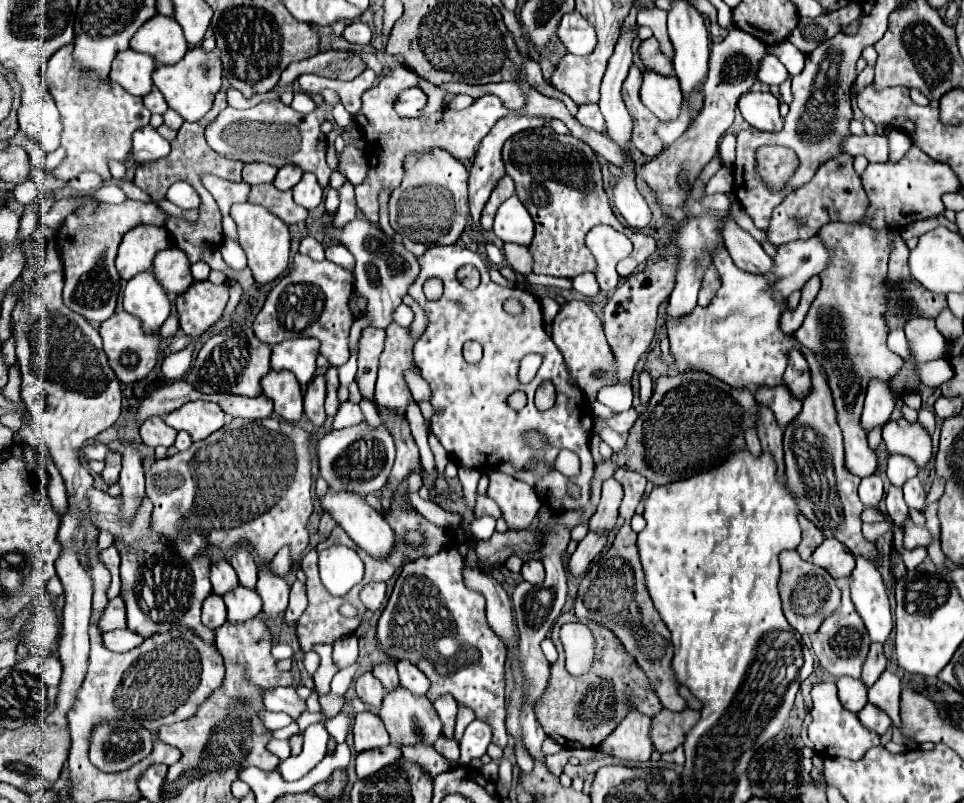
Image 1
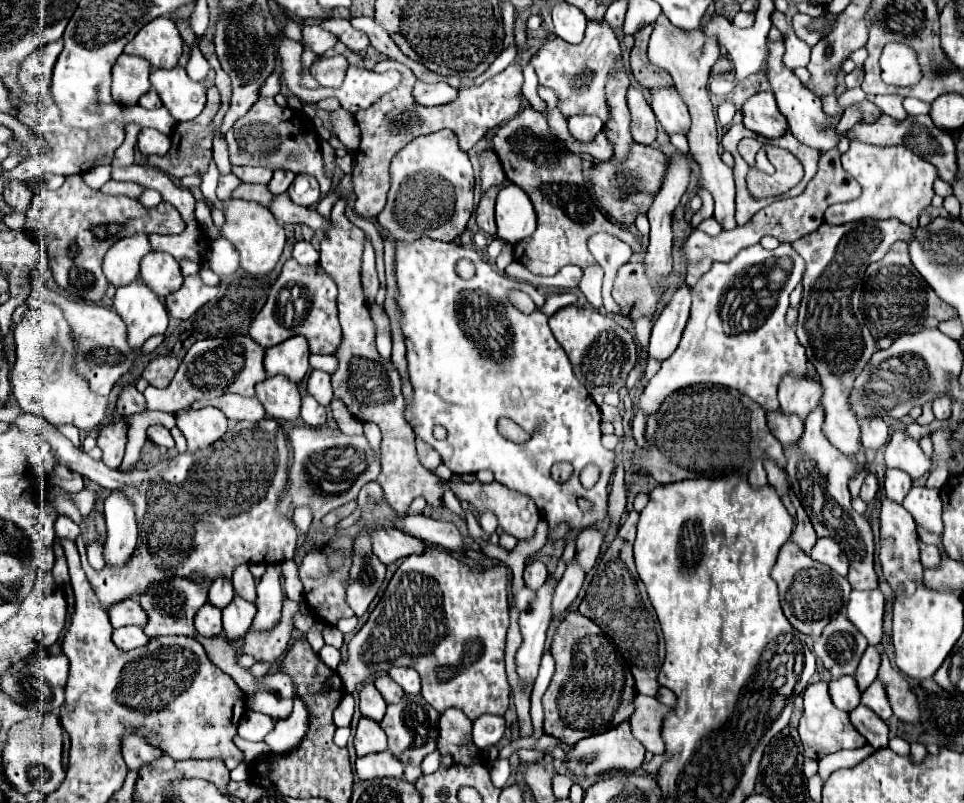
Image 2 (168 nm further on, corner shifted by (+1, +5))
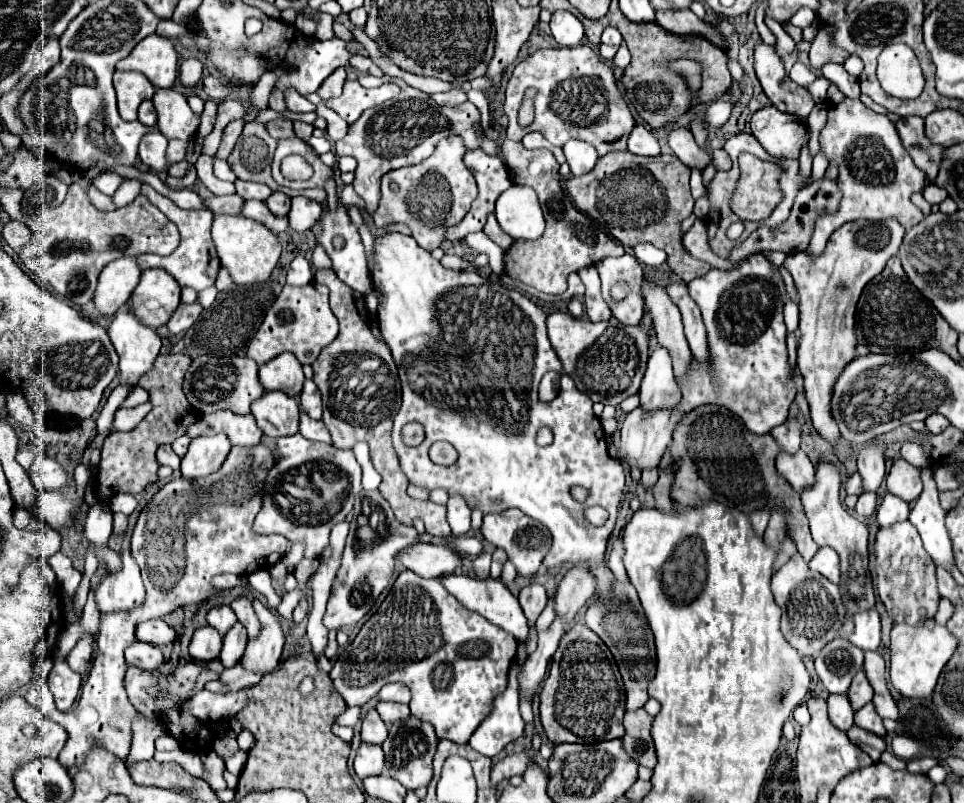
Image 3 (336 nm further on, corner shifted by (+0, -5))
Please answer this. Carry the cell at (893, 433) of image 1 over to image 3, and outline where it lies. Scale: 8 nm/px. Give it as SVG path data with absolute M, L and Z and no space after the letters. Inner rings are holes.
M902 457L894 459L888 475L886 475L886 487L888 493L900 497L906 503L912 503L918 499L922 491L922 481L920 481L920 471L912 467L908 461L902 461Z

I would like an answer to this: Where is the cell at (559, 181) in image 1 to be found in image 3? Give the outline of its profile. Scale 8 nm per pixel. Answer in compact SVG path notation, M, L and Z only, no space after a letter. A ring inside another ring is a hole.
M504 141L502 143L502 155L510 169L514 183L530 185L544 209L546 219L546 231L542 237L534 241L514 241L512 247L504 253L504 273L512 279L522 281L524 285L530 285L542 293L550 295L562 295L566 289L566 277L572 271L578 271L582 267L590 267L600 263L606 257L620 257L624 255L624 247L614 241L608 233L592 233L594 221L580 213L570 197L564 197L564 191L560 187L560 163L554 159L554 155L548 149L529 150L522 143Z

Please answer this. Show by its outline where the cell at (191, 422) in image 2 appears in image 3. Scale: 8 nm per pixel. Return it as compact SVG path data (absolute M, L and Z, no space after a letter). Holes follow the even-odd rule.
M218 433L212 437L192 439L188 453L182 457L182 477L198 479L216 473L230 453L230 441L226 435Z

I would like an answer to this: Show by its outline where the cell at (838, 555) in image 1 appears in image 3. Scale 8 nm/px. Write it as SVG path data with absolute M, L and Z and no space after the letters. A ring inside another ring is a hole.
M820 547L818 553L812 557L812 561L808 563L808 567L812 571L818 571L820 575L824 575L828 581L838 583L840 581L840 565L838 565L838 553L834 553L834 549L824 549Z

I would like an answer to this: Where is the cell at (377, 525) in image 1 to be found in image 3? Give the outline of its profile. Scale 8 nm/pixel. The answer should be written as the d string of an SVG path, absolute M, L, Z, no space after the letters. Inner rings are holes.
M414 543L402 549L398 559L406 569L418 573L420 577L442 577L454 573L456 567L460 567L462 555L444 543Z

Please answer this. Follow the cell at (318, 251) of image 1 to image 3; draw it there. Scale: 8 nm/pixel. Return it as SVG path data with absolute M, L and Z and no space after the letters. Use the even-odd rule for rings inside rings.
M296 257L290 263L286 283L292 287L302 287L302 285L308 285L310 281L312 281L312 263L306 261L304 257Z

